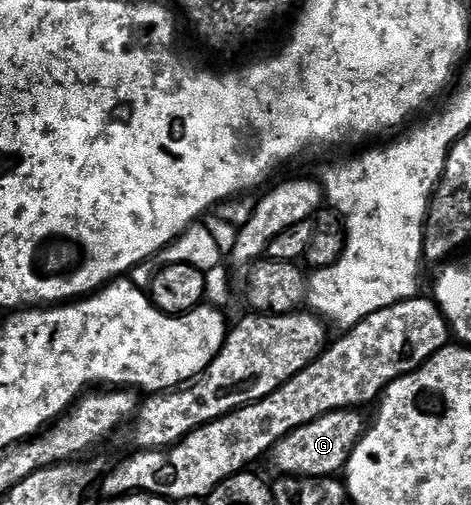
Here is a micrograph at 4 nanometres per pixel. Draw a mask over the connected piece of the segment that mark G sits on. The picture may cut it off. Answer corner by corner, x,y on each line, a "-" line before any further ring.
337,409
280,439
280,443
276,443
272,450
274,465
279,469
277,472
288,477
332,477
341,474
356,443
368,428
367,418
362,418
360,414
358,409

